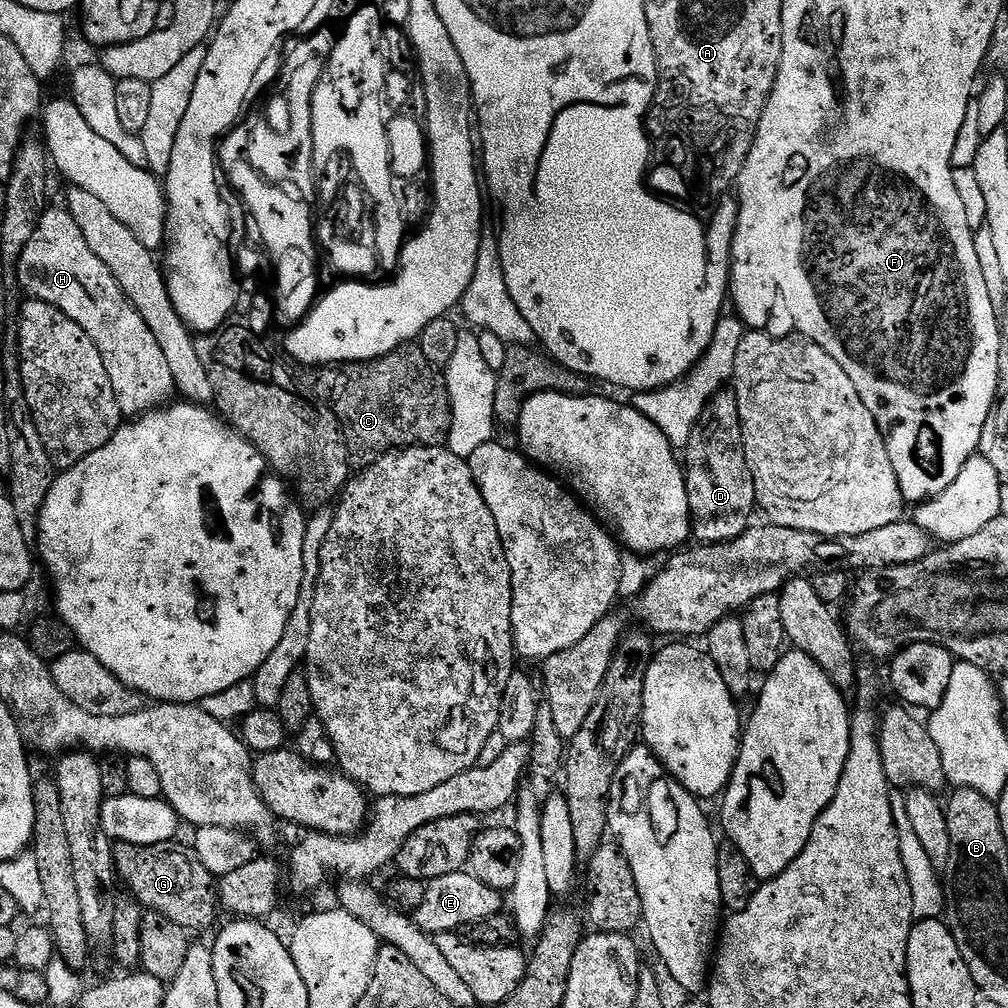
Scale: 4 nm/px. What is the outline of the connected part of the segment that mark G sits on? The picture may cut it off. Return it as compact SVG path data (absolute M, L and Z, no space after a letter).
M117 843L114 848L114 855L116 857L116 874L117 877L122 881L123 887L124 884L127 891L130 893L133 900L140 905L141 908L149 912L157 912L162 914L166 918L170 918L170 922L178 922L178 926L189 930L195 930L195 928L208 928L216 920L216 912L221 911L220 898L218 895L218 880L217 877L214 877L210 874L210 870L206 870L206 866L202 866L202 862L193 854L191 851L188 852L179 852L178 849L172 848L176 846L169 846L168 844L155 844L154 846L138 846L137 844L121 844Z

